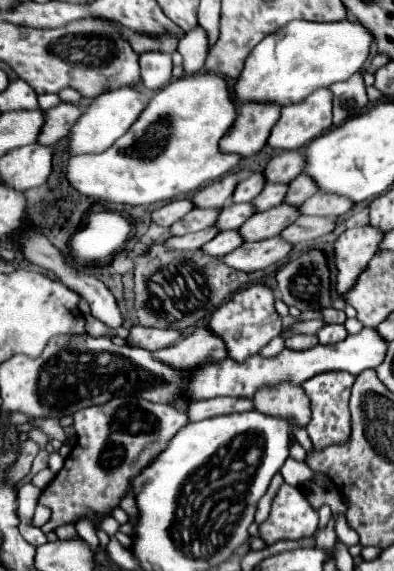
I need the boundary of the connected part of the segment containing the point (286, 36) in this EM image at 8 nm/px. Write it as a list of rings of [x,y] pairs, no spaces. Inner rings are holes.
[[[294,20],[288,26],[280,28],[278,32],[266,36],[248,56],[246,66],[236,80],[234,94],[238,100],[252,100],[252,102],[276,102],[280,106],[302,102],[308,94],[312,94],[316,88],[328,88],[334,82],[348,80],[354,72],[362,70],[364,62],[370,56],[370,46],[374,42],[372,32],[364,28],[364,24],[356,20],[340,20],[330,24],[318,24],[318,22],[300,22]]]

